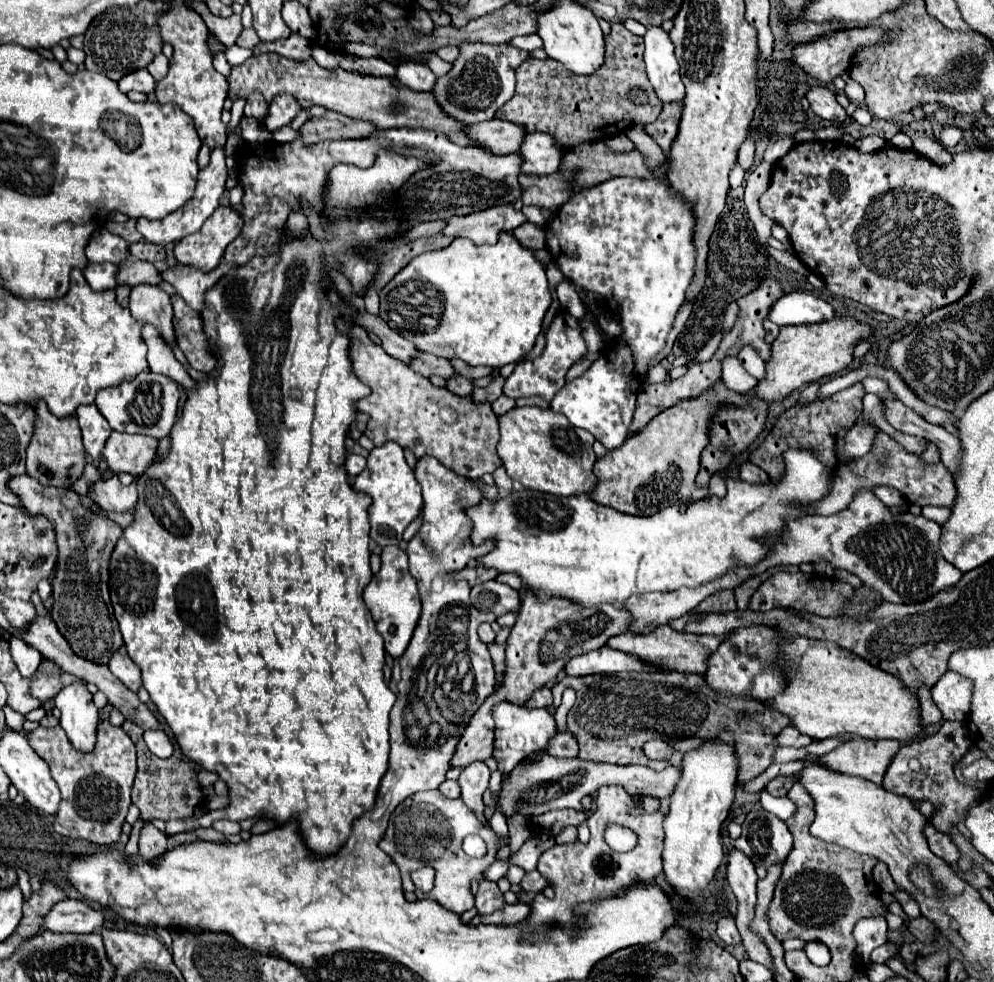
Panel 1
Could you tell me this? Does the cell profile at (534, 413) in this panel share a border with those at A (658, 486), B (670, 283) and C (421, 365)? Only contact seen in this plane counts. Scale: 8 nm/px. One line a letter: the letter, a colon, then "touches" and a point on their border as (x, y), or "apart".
A: touches (595, 476)
B: touches (571, 423)
C: apart

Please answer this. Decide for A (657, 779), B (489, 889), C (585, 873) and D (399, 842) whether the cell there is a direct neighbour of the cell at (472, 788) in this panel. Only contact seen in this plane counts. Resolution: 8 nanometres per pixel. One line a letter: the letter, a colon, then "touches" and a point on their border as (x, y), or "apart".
A: touches (482, 798)
B: apart
C: apart
D: touches (473, 812)

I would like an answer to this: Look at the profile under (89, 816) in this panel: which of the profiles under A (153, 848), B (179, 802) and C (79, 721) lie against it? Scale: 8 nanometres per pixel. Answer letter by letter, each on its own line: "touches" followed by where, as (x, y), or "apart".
A: apart
B: touches (136, 760)
C: touches (73, 744)

